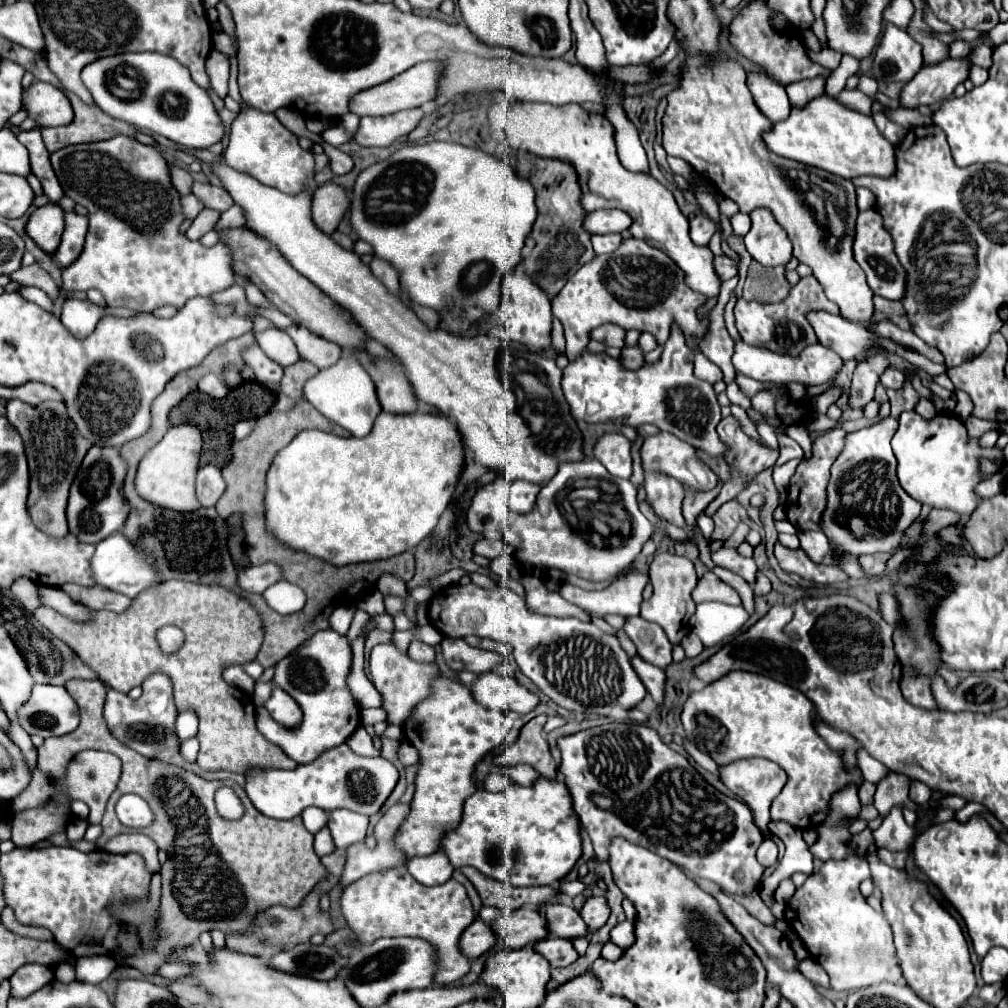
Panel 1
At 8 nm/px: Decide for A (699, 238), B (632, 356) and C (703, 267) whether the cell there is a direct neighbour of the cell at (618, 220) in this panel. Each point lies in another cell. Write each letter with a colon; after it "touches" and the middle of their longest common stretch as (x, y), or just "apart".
A: apart
B: apart
C: touches (615, 208)

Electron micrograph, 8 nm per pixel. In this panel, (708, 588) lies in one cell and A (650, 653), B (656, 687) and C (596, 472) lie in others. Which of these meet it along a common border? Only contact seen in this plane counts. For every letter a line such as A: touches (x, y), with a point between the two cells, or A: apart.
A: apart
B: apart
C: apart

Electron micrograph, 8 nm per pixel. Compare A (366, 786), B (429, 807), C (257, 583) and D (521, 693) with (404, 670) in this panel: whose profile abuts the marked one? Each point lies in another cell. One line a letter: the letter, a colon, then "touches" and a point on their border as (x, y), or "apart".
A: apart
B: touches (422, 700)
C: apart
D: apart

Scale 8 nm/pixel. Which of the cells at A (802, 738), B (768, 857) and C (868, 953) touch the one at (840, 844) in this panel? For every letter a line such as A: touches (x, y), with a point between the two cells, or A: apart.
A: touches (831, 797)
B: apart
C: touches (840, 859)

